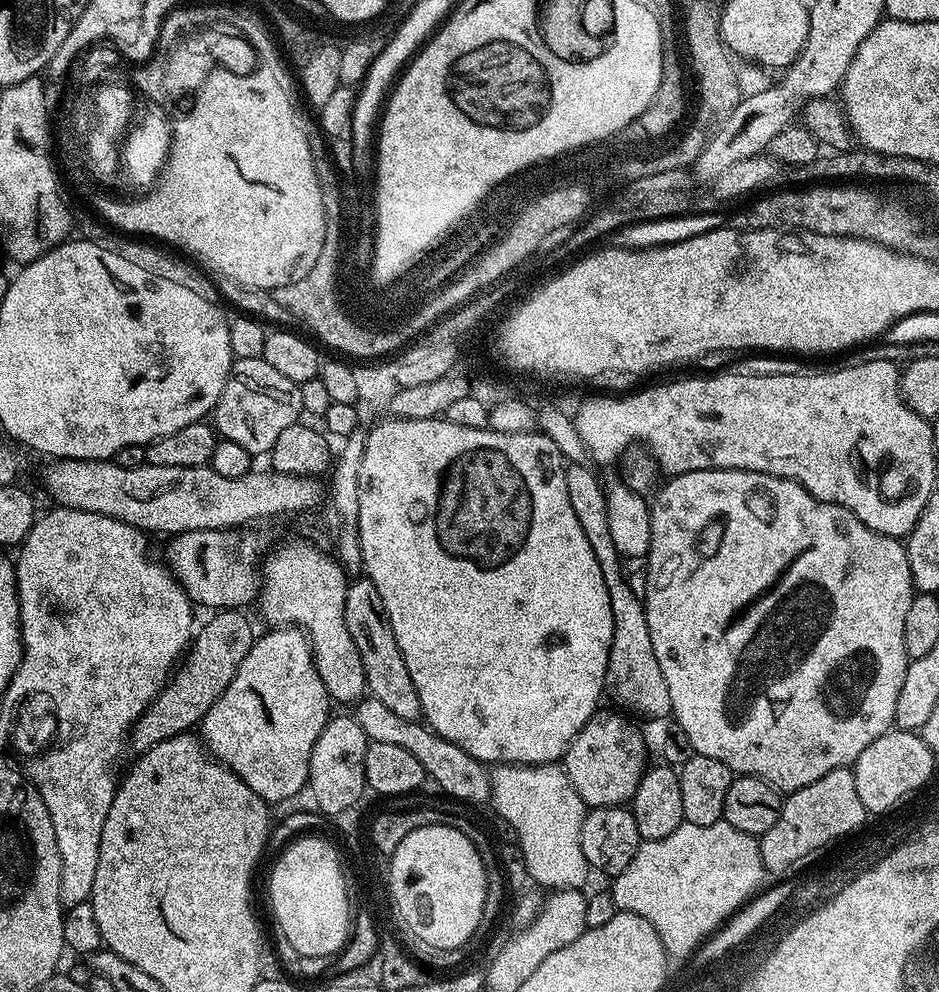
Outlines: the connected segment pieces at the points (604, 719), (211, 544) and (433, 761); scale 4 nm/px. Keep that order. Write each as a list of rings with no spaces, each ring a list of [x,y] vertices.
[[[598,710],[590,717],[562,757],[569,782],[589,809],[627,805],[650,764],[644,736],[632,725],[635,723],[619,711],[604,711]]]
[[[247,527],[207,528],[182,532],[171,537],[166,563],[186,590],[193,605],[205,604],[211,610],[244,610],[257,599],[262,587],[264,540]]]
[[[369,695],[355,705],[354,715],[358,726],[368,735],[371,742],[387,742],[390,746],[402,746],[409,754],[414,754],[418,762],[422,762],[425,773],[433,780],[442,791],[456,800],[469,800],[472,804],[480,804],[489,799],[492,795],[492,778],[489,769],[481,764],[466,750],[454,746],[446,738],[436,735],[427,723],[420,720],[407,720],[398,718],[378,698]]]

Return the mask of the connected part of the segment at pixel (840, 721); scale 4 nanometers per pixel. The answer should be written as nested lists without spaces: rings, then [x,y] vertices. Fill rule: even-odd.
[[[707,468],[706,470],[682,472],[665,480],[668,481],[665,484],[663,481],[659,485],[658,491],[650,500],[650,546],[646,557],[648,577],[644,580],[642,599],[646,610],[646,626],[650,626],[650,643],[654,646],[654,655],[658,658],[658,666],[662,669],[662,675],[666,677],[666,687],[670,690],[670,706],[674,722],[678,726],[682,726],[682,730],[686,730],[686,735],[690,737],[690,746],[694,746],[696,755],[718,758],[718,762],[722,762],[726,767],[732,769],[733,773],[742,776],[757,776],[758,779],[765,780],[767,784],[784,794],[797,792],[802,786],[810,786],[810,782],[818,782],[818,778],[830,774],[830,770],[846,768],[855,764],[858,754],[862,754],[862,750],[866,750],[866,746],[870,746],[870,742],[874,742],[874,738],[878,738],[883,732],[887,732],[893,727],[894,706],[898,702],[898,694],[902,691],[902,682],[906,682],[909,659],[906,654],[906,646],[902,642],[902,629],[906,626],[906,610],[910,610],[910,602],[914,595],[907,547],[895,536],[880,536],[874,530],[870,530],[848,509],[814,498],[801,484],[788,478],[767,476],[761,472],[743,472],[733,468]],[[716,512],[724,512],[729,515],[729,537],[724,539],[724,547],[720,550],[720,557],[702,561],[700,557],[692,555],[694,533],[697,532],[704,520],[708,520],[708,517],[715,515]]]

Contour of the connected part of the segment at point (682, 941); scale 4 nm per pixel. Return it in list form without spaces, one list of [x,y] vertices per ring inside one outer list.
[[[724,819],[714,826],[694,826],[685,822],[674,830],[674,834],[666,834],[666,838],[640,843],[626,870],[614,877],[614,895],[619,911],[638,914],[654,926],[661,946],[673,961],[687,961],[713,932],[719,931],[732,915],[757,895],[756,887],[765,876],[757,837],[734,830],[734,826]]]

